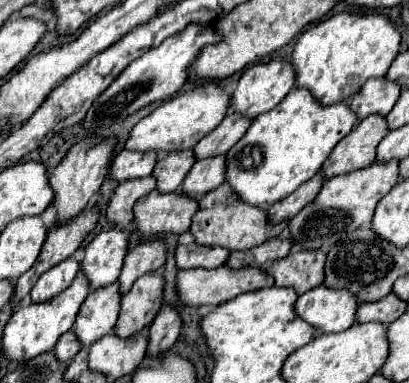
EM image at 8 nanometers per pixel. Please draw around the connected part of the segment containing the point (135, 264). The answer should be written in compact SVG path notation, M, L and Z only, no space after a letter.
M161 241L141 243L133 251L129 251L119 275L121 295L125 295L141 275L161 269L163 263L165 263L165 247Z

